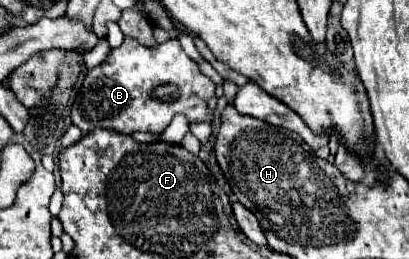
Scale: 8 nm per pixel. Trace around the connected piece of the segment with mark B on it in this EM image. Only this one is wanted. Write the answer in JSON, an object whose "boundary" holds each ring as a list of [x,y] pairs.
{"boundary":[[[125,37],[117,49],[109,51],[101,65],[87,71],[71,107],[71,121],[83,133],[93,129],[111,129],[125,135],[133,131],[163,133],[177,113],[185,115],[189,123],[211,123],[213,113],[209,111],[207,101],[213,95],[213,81],[201,73],[197,61],[185,55],[177,39],[147,47]]]}

